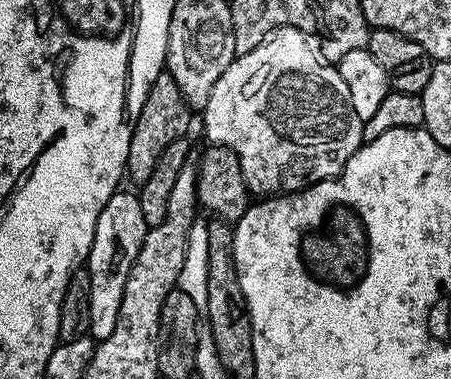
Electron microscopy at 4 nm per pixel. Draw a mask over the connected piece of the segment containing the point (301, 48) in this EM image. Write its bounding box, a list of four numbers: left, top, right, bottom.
[202,28,362,198]

